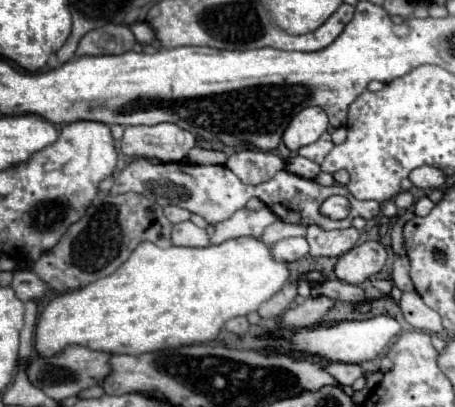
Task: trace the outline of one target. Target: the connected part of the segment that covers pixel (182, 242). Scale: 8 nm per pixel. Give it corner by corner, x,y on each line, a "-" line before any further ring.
181,222
173,226
173,244
189,248
209,246
209,236
203,228
197,228
193,222

